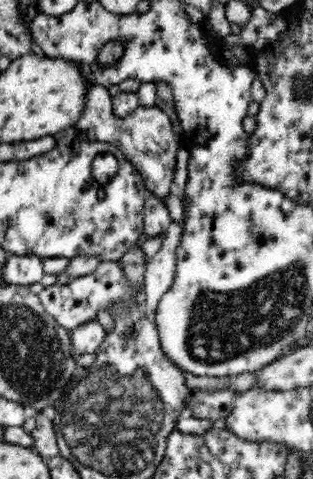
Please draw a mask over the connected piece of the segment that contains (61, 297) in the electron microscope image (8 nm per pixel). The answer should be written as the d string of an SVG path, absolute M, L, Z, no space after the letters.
M100 262L96 270L89 275L72 279L67 285L44 288L37 295L37 299L41 301L43 308L54 318L54 321L70 332L74 328L86 324L88 320L96 320L98 309L107 309L109 312L109 306L114 301L120 299L127 301L132 291L132 286L129 286L125 276L122 276L119 263Z

